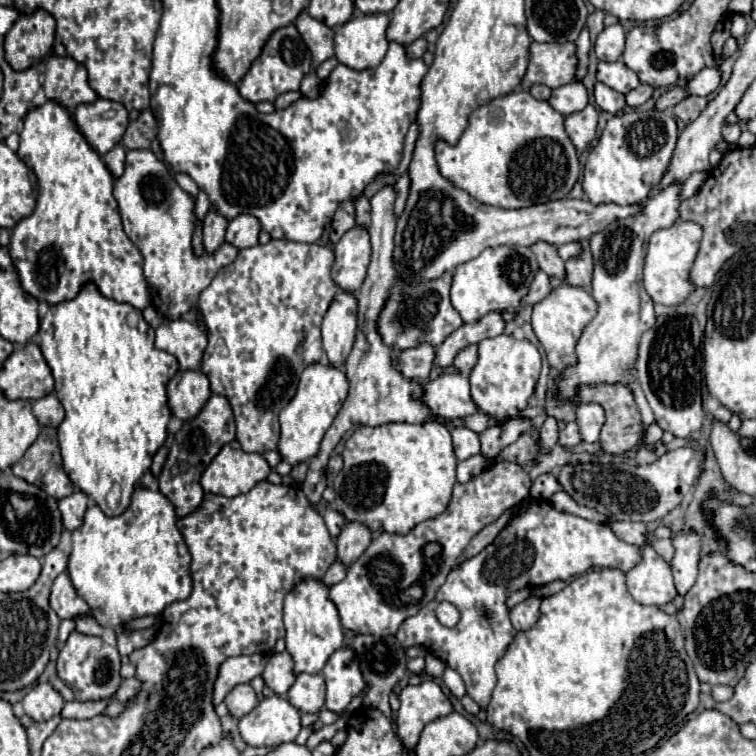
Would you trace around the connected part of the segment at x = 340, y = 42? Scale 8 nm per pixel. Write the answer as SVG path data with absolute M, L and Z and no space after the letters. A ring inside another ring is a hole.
M365 14L359 18L351 18L343 26L337 26L335 28L335 56L337 56L337 60L353 70L375 68L387 52L387 44L389 44L385 38L387 26L389 26L387 14Z

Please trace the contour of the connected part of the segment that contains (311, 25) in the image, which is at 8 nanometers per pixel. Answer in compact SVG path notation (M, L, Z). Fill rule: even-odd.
M301 12L295 20L295 26L305 40L307 48L313 54L313 66L317 68L323 60L333 56L333 30L327 24L321 24L321 20L315 20L307 12Z

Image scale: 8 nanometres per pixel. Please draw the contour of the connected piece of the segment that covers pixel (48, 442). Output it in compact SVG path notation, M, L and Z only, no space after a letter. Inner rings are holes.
M43 426L39 438L23 454L23 458L11 466L13 474L39 486L49 496L61 500L75 492L73 482L63 470L63 460L57 444L57 430L53 426Z

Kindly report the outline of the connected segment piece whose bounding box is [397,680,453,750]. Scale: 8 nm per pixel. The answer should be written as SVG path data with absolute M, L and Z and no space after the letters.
M423 680L417 686L407 684L399 692L399 702L401 708L397 712L397 728L407 750L415 748L425 724L453 712L449 698L433 680Z

